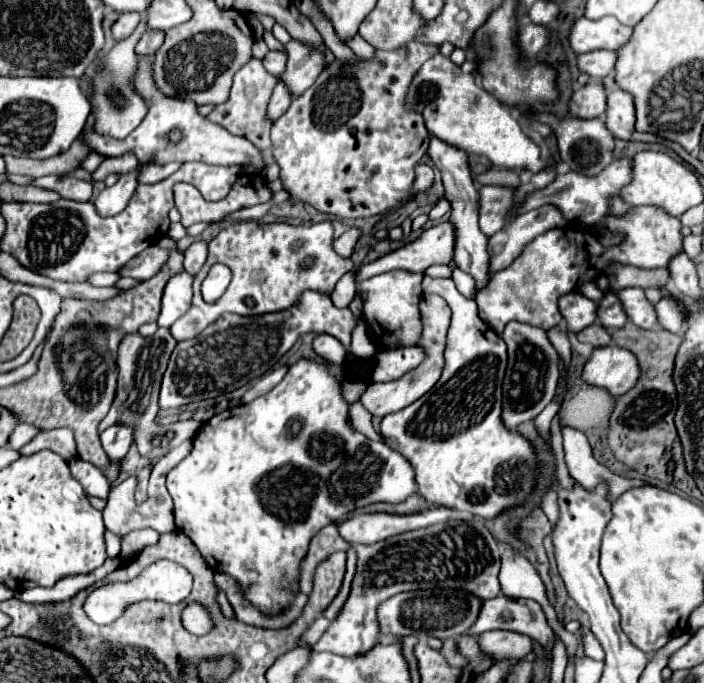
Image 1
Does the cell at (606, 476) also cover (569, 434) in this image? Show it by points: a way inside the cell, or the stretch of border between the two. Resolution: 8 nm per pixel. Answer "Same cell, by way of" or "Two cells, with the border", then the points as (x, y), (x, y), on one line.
Same cell, by way of (597, 470)

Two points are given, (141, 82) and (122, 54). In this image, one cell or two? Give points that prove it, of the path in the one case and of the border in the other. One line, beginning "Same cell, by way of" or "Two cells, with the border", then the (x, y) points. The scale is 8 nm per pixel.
Two cells, with the border (94, 109), (96, 112), (95, 130), (114, 139), (126, 139), (142, 123), (147, 115), (148, 106), (130, 85), (131, 78), (137, 67), (136, 53)

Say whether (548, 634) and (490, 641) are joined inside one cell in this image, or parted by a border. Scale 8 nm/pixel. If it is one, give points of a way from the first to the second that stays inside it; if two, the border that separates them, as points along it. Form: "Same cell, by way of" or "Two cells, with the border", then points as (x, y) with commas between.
Two cells, with the border (478, 636), (486, 631), (508, 630), (530, 636), (536, 643)

